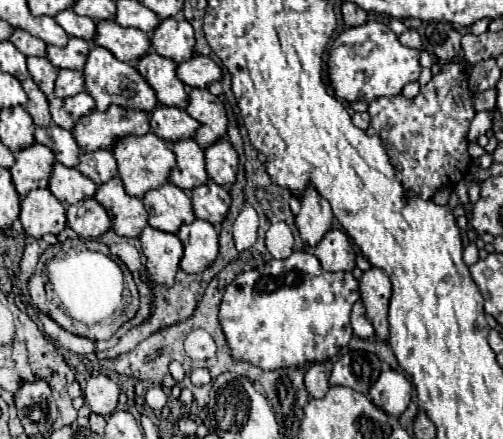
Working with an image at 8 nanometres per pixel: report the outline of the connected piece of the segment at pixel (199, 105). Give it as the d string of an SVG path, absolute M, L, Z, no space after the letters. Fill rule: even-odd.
M192 88L188 94L186 112L200 124L194 134L194 140L202 148L214 144L218 138L226 134L228 120L226 120L224 104L216 96L212 96L208 90Z

